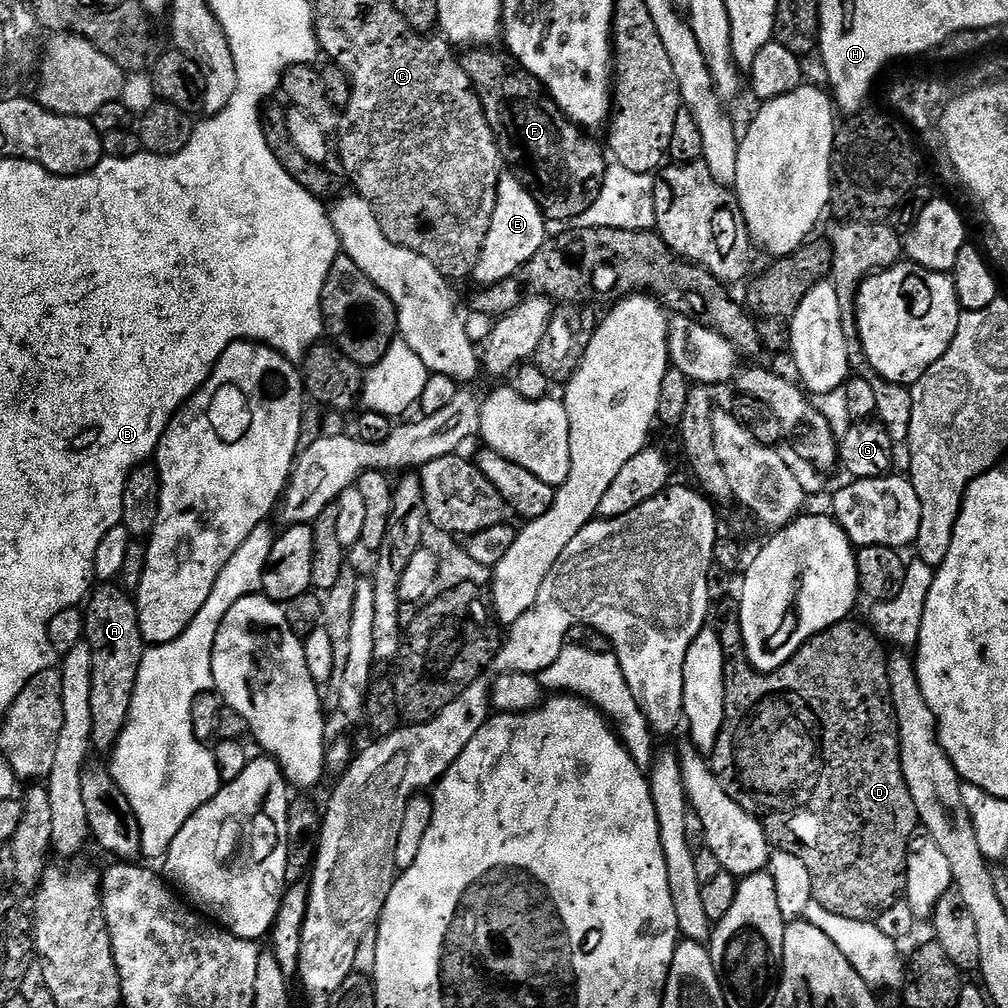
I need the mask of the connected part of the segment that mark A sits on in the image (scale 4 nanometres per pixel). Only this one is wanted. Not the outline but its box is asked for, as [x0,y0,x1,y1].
[84,582,146,754]

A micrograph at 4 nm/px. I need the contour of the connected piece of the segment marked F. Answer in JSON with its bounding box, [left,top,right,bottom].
[462,46,610,222]

